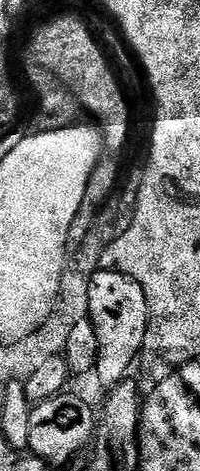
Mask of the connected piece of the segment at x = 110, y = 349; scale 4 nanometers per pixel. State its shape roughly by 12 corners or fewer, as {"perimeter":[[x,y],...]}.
{"perimeter":[[100,268],[89,277],[94,376],[128,380],[143,352],[145,291]]}

